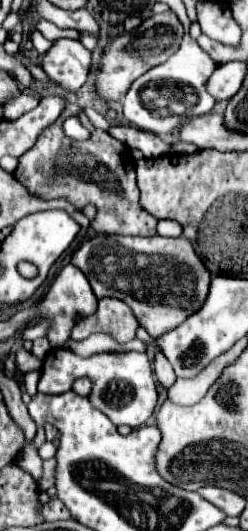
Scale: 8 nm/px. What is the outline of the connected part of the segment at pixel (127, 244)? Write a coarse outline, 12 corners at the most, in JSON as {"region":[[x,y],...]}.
{"region":[[95,236],[71,264],[151,336],[203,306],[185,236]]}

